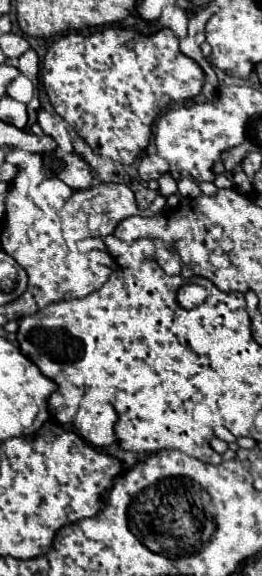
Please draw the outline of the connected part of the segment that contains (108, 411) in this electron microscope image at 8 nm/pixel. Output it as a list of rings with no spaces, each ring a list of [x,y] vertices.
[[[83,401],[75,417],[75,427],[85,441],[89,441],[99,449],[105,449],[115,443],[115,431],[113,431],[115,421],[117,421],[117,413],[111,403]]]

